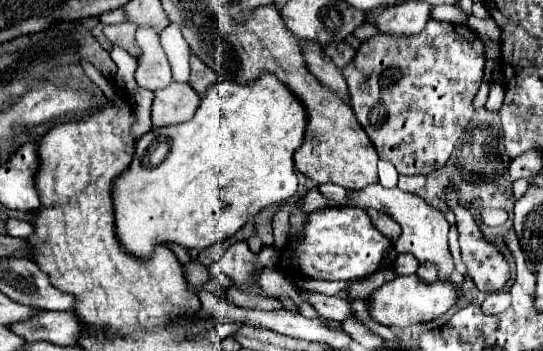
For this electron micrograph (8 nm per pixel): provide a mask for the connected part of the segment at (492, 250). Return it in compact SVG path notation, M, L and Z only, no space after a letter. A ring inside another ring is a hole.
M450 184L448 190L450 190L450 194L448 194L448 206L452 208L452 212L456 214L456 220L458 220L458 240L460 240L460 248L462 248L462 262L466 264L468 274L472 276L474 284L478 286L478 290L482 290L482 292L494 292L494 290L502 288L506 284L506 280L510 278L508 262L502 258L502 254L500 254L500 250L498 250L498 246L494 242L486 242L486 240L480 238L480 230L478 230L478 224L476 224L474 216L456 202L454 184Z

